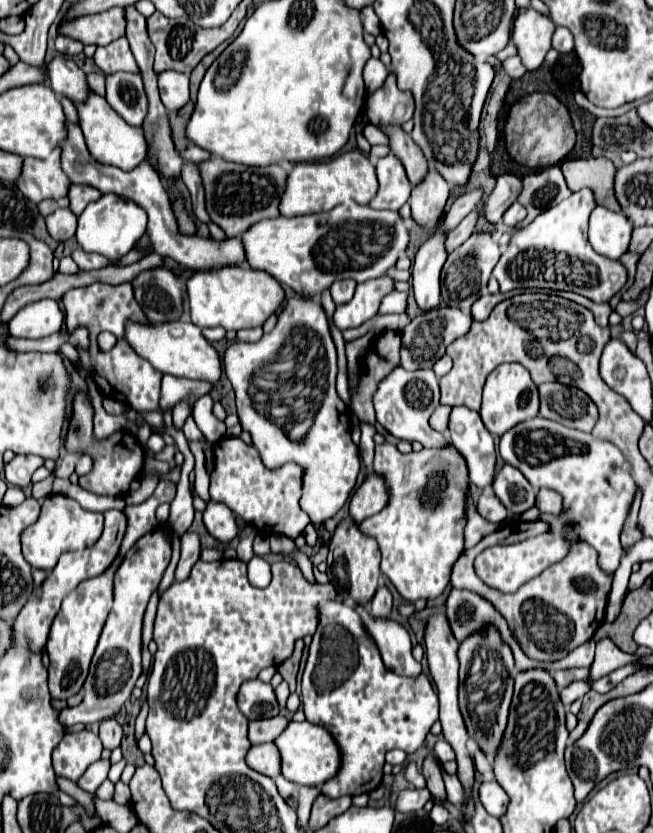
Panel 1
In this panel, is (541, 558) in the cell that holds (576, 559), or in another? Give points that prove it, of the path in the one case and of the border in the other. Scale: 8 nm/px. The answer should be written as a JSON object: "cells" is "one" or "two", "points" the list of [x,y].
{"cells":"two","points":[[536,577],[543,570],[549,568],[549,566],[563,561],[574,543],[584,541]]}

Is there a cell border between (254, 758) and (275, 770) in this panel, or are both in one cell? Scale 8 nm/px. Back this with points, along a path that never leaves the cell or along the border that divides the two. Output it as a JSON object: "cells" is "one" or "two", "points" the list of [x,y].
{"cells":"one","points":[[272,767]]}

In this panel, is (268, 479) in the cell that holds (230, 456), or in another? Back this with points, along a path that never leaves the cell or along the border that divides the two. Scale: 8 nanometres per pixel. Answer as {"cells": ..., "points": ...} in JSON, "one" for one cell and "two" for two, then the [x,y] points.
{"cells":"one","points":[[249,460]]}

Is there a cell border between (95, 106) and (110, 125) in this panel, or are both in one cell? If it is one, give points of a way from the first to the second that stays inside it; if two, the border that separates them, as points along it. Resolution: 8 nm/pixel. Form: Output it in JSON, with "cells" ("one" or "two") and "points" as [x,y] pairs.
{"cells":"one","points":[[102,114]]}

